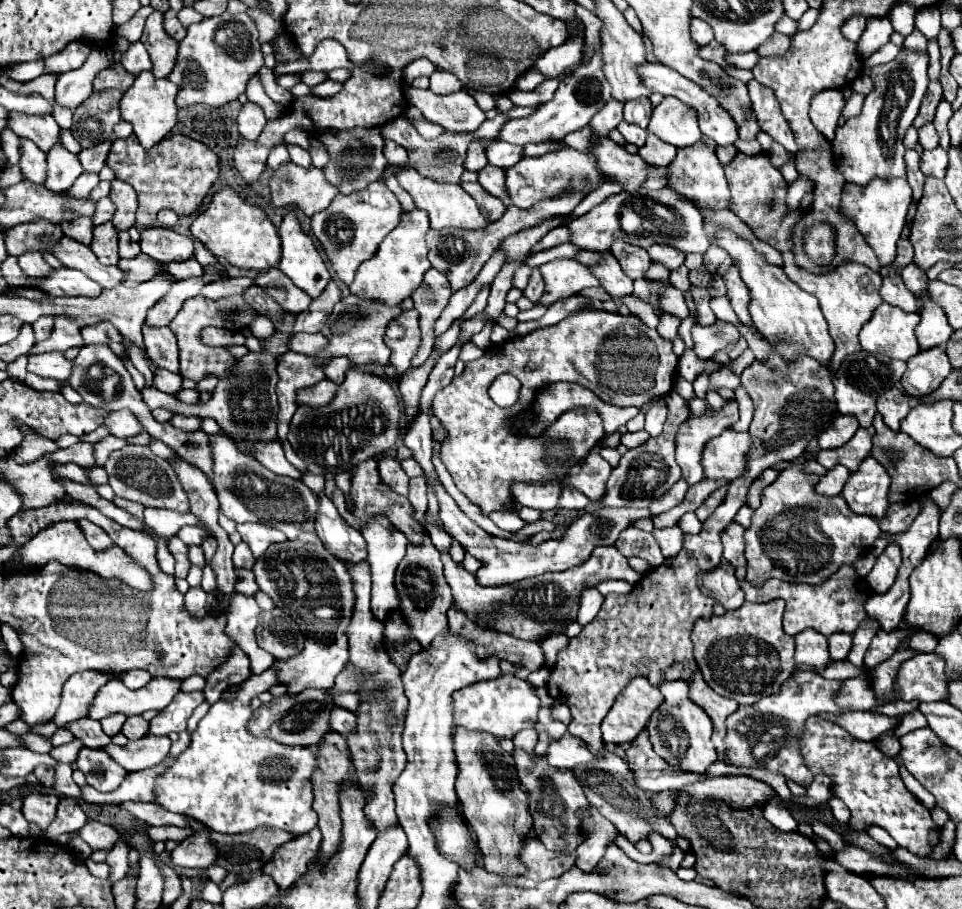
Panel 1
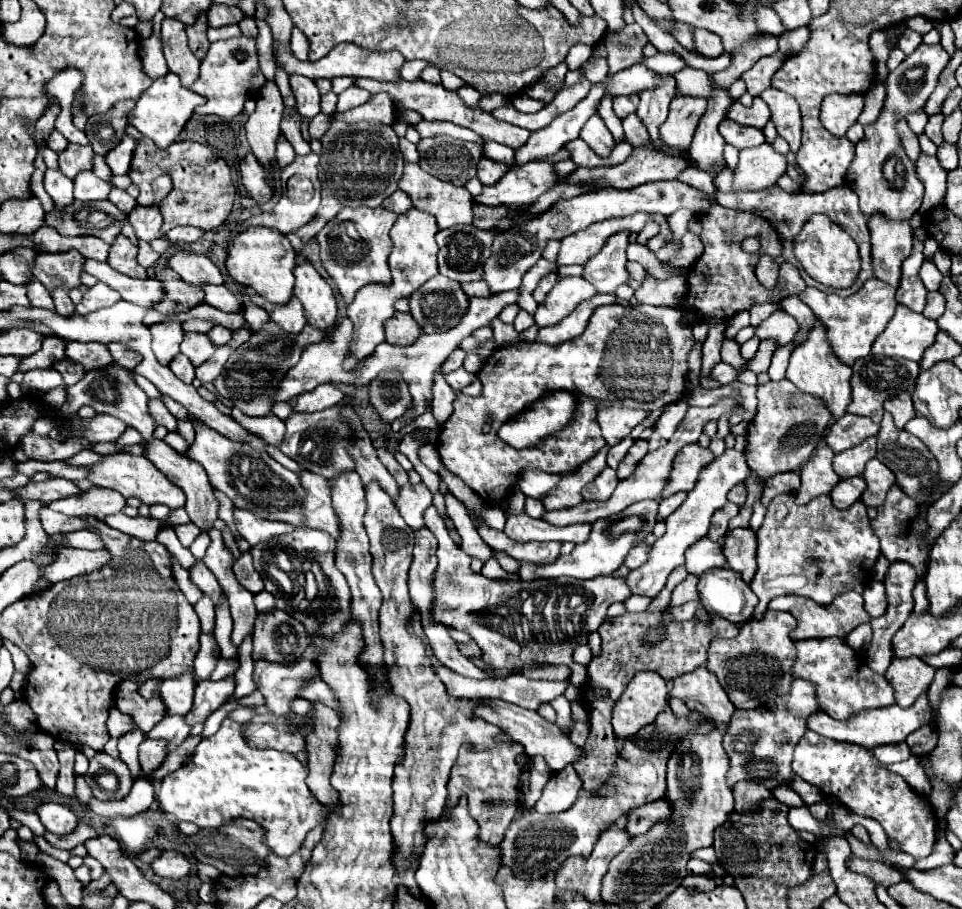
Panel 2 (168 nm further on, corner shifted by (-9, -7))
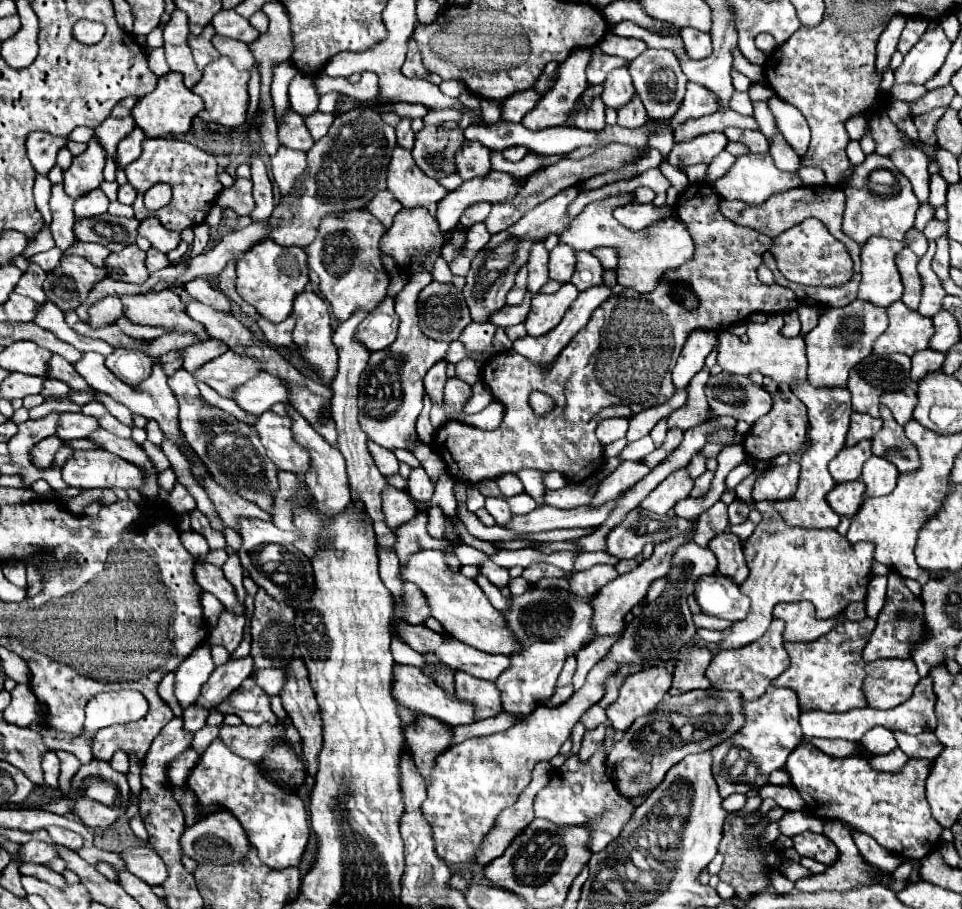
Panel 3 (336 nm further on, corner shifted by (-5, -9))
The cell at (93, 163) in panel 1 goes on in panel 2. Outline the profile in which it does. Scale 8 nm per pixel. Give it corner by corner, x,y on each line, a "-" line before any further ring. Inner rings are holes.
125,135
123,141
115,149
111,149
111,153
107,153
105,159
107,159
107,165
111,167
113,175
127,175
129,173
135,145
137,145
137,141
133,137

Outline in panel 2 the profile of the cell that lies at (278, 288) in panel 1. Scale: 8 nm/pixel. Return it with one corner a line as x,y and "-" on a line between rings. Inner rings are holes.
251,295
251,301
265,309
271,317
271,321
275,321
283,331
287,333
301,333
301,329
305,327
305,311
301,311
301,303
297,297
291,297
291,301
283,307
279,305
271,305
267,303
267,299
263,299
261,295

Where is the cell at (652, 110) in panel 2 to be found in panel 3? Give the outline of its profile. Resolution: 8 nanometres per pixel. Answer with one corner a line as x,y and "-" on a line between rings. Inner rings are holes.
647,49
637,59
631,61
629,73
633,77
633,87
641,97
647,117
671,117
679,109
679,103
685,95
685,75
673,51
665,49

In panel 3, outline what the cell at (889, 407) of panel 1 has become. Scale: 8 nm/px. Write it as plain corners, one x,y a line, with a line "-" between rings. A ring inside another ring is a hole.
901,389
901,391
895,391
895,393
885,393
881,403
885,407
891,409
895,421
899,425
905,425
907,421
911,421
913,417
913,407
915,407
915,391
913,389

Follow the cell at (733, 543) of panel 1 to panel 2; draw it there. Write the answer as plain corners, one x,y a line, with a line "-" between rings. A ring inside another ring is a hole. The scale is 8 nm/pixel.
731,529
725,535
723,541
723,555
727,559
727,565
741,573
743,581
751,581
757,569
757,561
755,561
755,533
751,529

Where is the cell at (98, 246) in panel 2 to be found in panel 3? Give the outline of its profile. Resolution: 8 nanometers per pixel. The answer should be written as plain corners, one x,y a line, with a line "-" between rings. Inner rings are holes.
75,241
69,249
63,251
63,255
81,255
89,263
93,263
95,267
103,267
105,257
109,255
109,249
99,245
99,243
81,243
81,241

